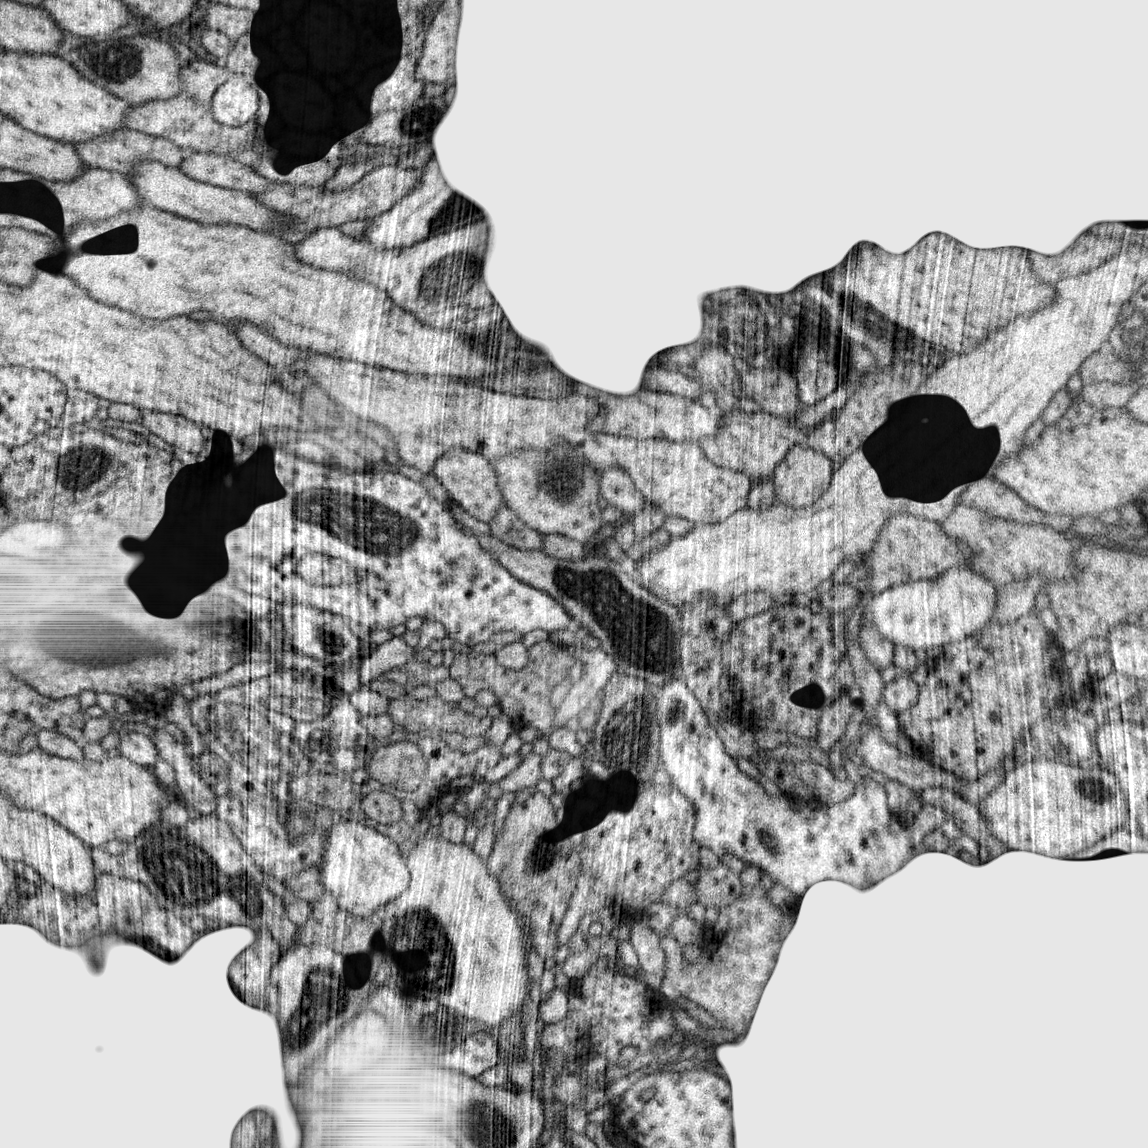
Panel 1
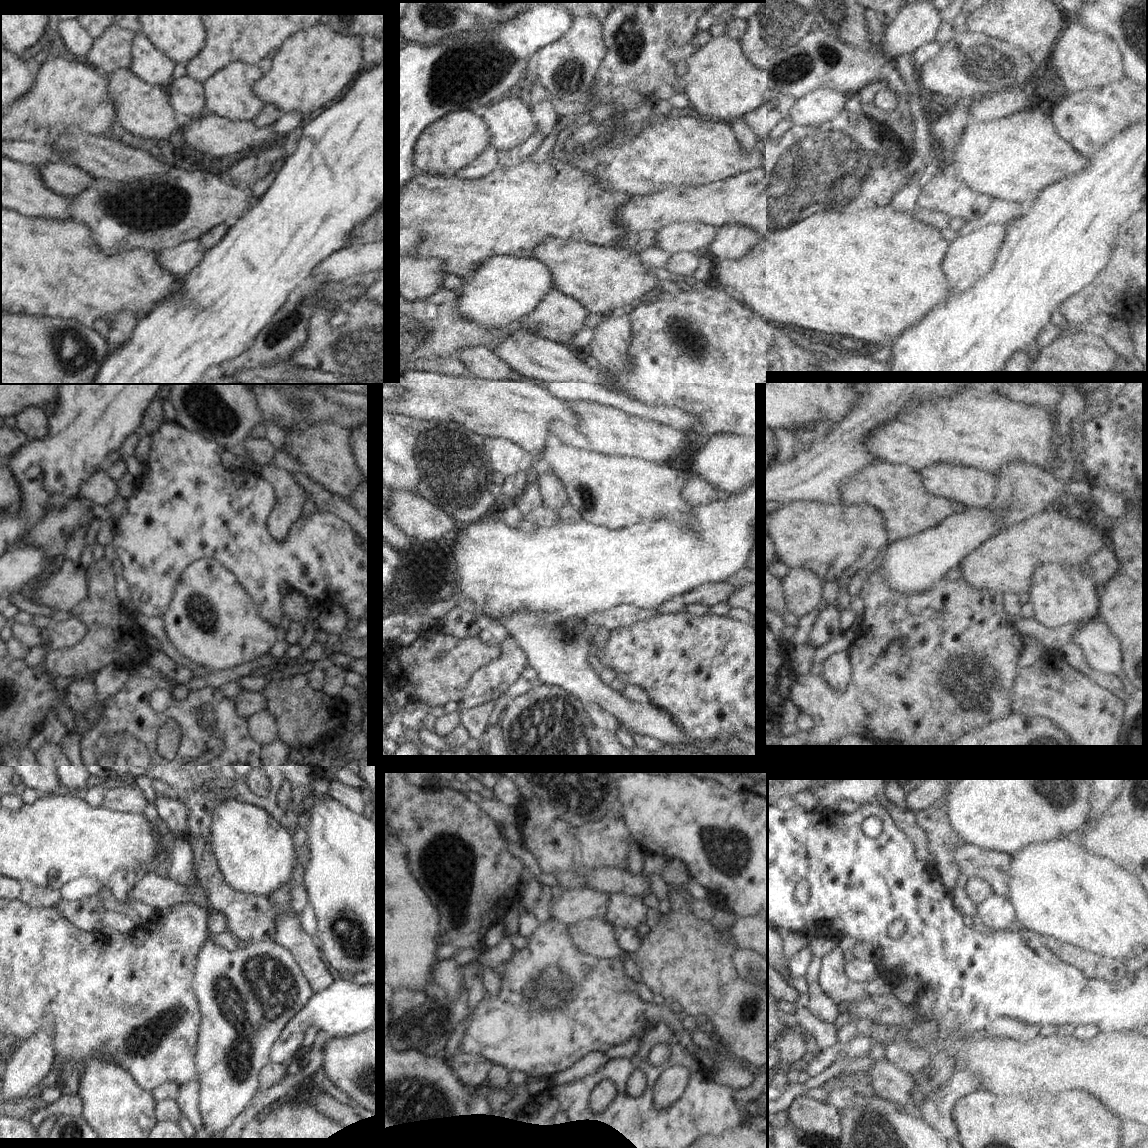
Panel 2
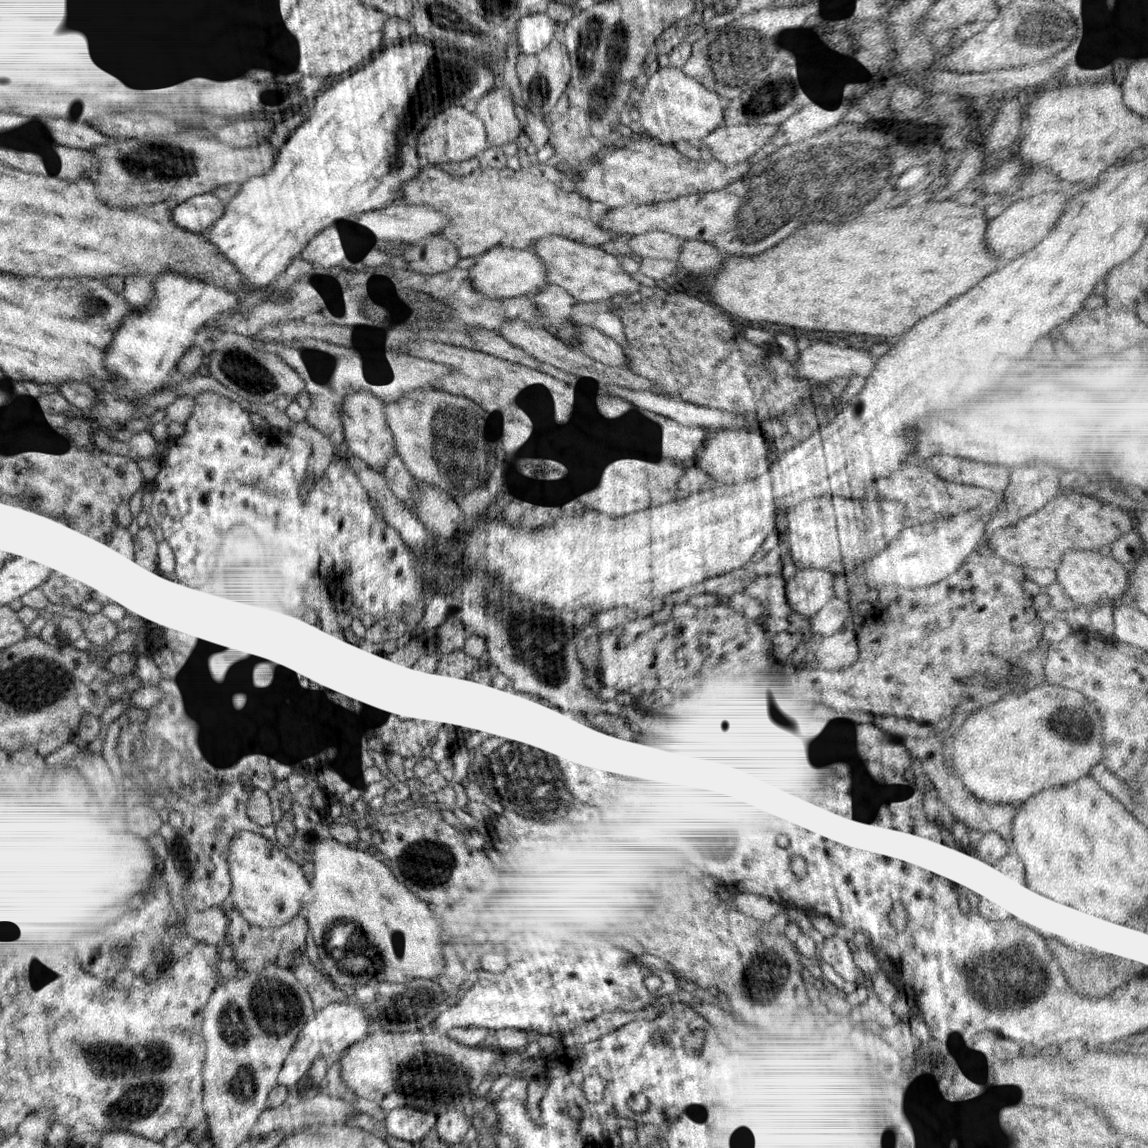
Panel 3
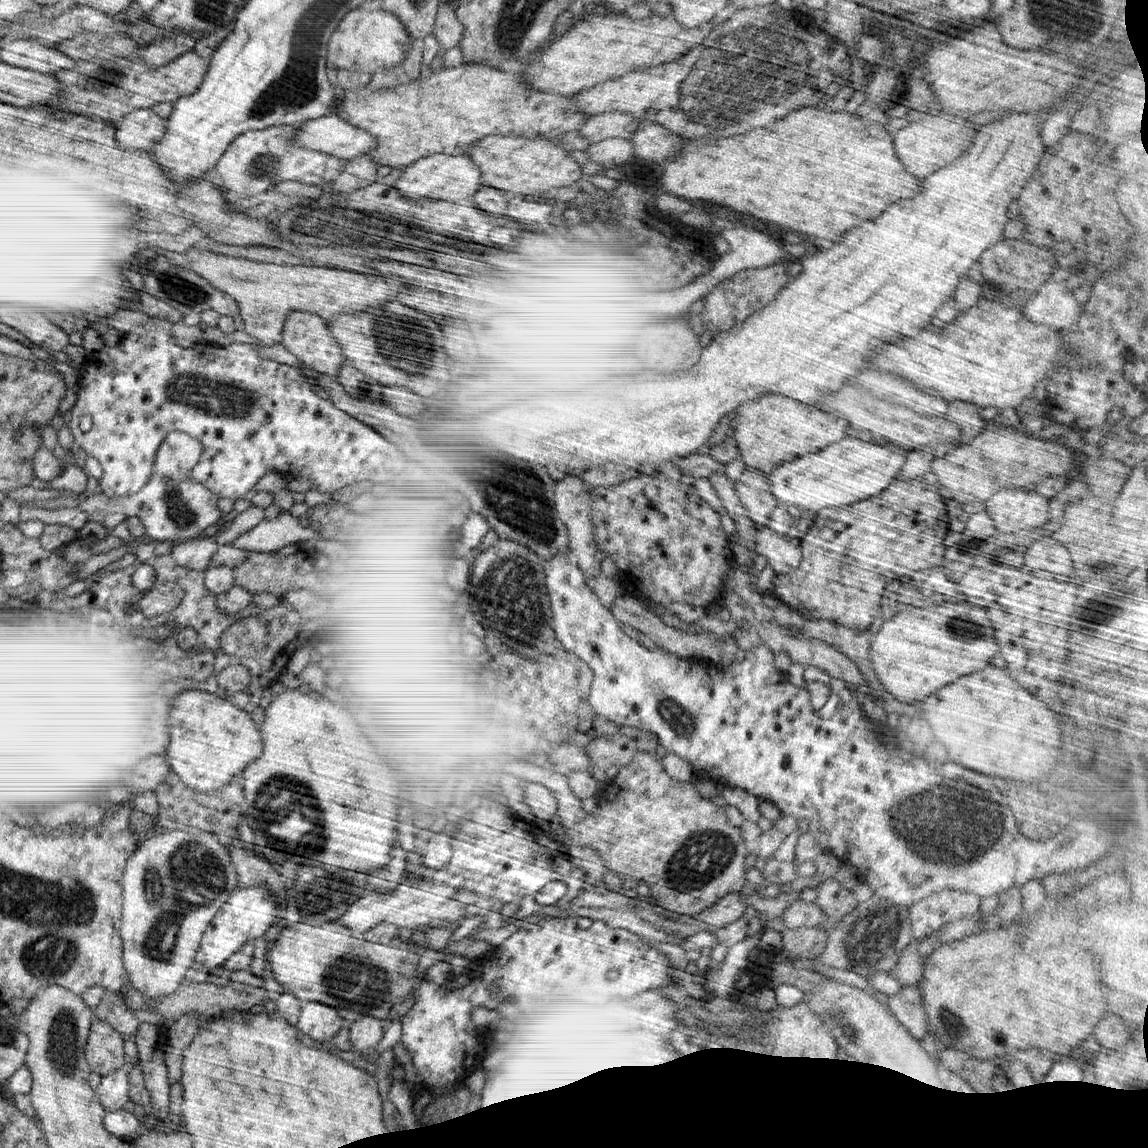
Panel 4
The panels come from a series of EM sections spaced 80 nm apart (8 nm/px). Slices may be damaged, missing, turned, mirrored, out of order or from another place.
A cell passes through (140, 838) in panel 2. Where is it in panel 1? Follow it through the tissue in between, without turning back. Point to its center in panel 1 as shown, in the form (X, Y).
(93, 801)

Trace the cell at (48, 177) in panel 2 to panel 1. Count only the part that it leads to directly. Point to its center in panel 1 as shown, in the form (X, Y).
(220, 171)

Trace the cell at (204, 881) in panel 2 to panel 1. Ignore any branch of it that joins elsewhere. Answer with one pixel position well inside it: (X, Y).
(361, 941)

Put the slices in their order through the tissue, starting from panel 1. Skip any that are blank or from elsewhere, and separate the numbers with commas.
1, 4, 3, 2

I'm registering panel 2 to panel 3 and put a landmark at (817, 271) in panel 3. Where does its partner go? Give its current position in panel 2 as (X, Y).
(823, 264)

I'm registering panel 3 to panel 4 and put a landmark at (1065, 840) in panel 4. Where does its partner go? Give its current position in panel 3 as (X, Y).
(1117, 1003)

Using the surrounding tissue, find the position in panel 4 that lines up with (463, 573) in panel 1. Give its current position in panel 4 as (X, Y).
(318, 429)

